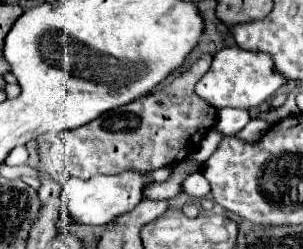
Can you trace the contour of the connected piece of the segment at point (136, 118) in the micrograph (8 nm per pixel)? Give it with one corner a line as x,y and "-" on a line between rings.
202,56
190,70
180,74
172,84
154,90
126,106
114,108
76,130
62,134
38,136
40,170
64,170
70,176
92,178
96,174
120,174
124,170
154,170
174,166
200,146
202,136
216,122
216,110
200,100
194,84
208,72
212,56

